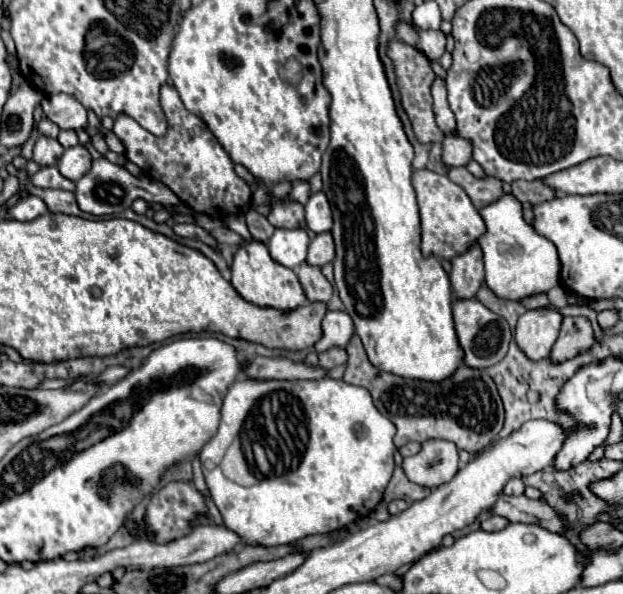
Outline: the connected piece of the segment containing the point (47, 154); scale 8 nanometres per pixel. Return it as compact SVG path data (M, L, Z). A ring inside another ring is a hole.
M39 135L35 147L33 147L33 161L41 167L47 167L47 165L55 165L59 161L63 153L63 147L57 139L51 139L51 137L45 137L45 135Z

